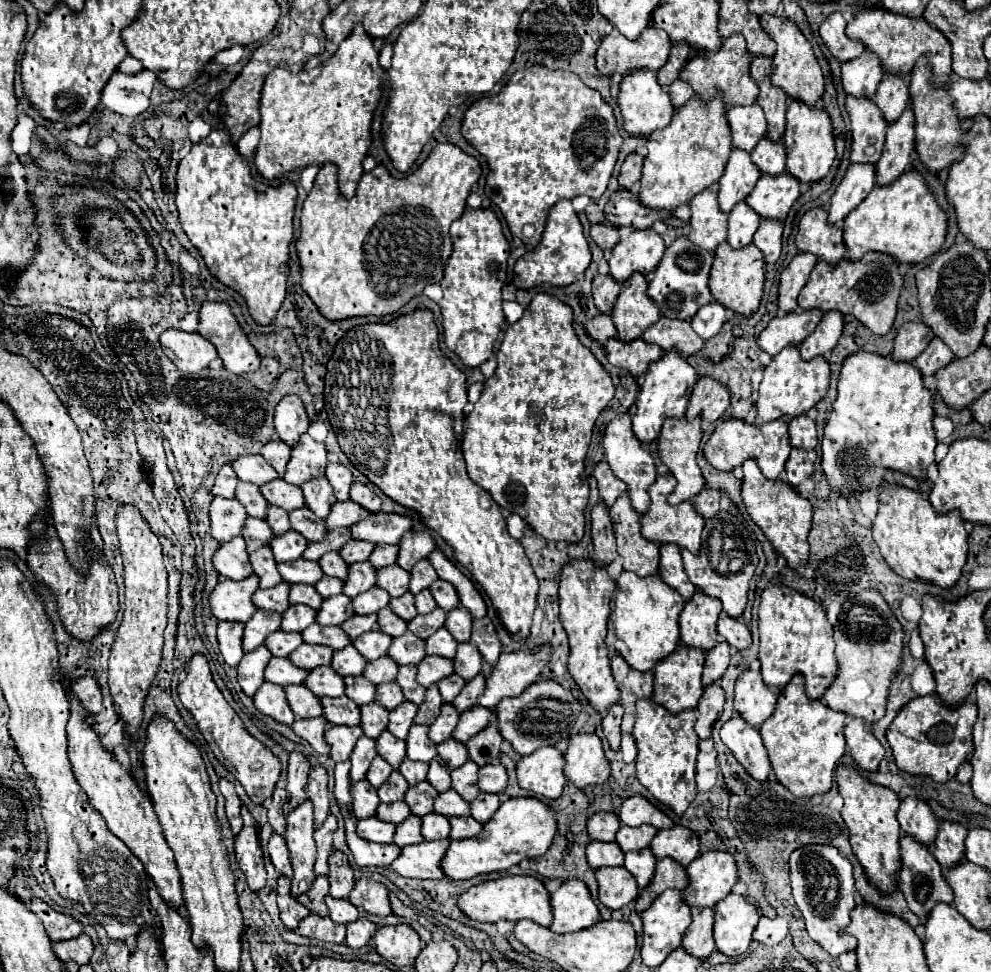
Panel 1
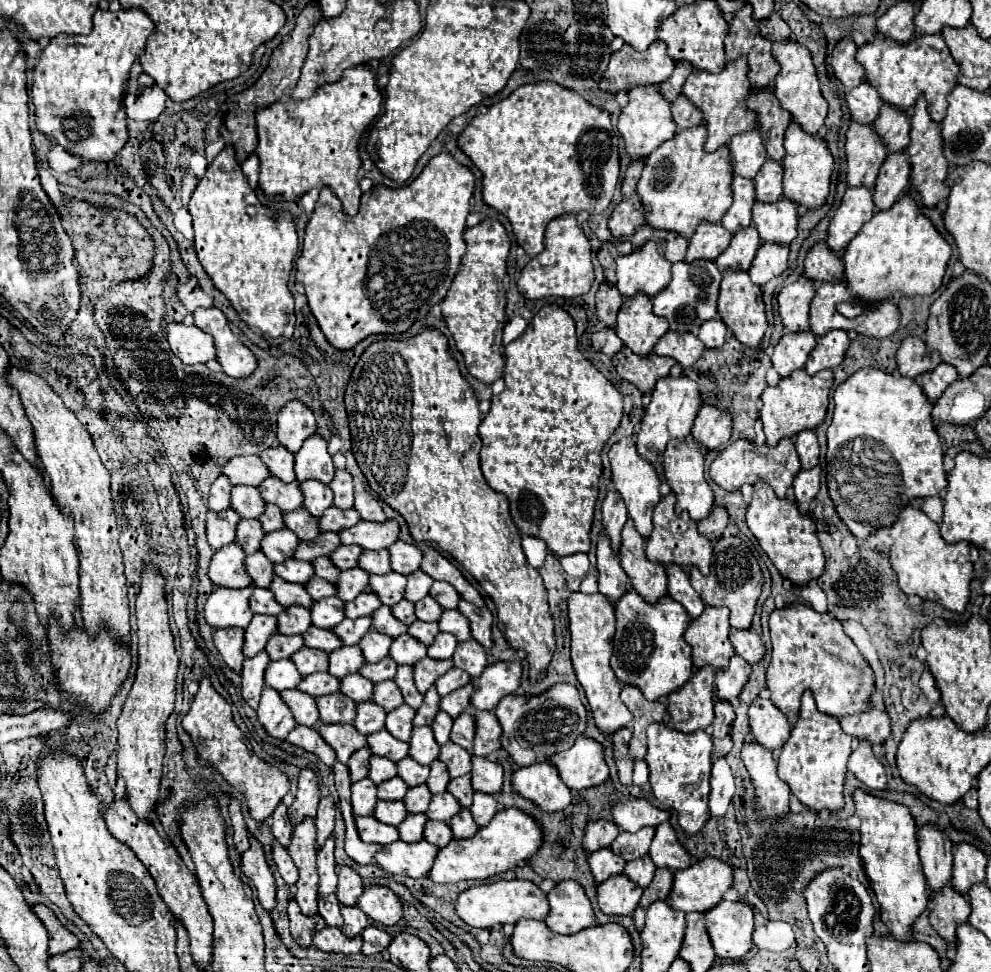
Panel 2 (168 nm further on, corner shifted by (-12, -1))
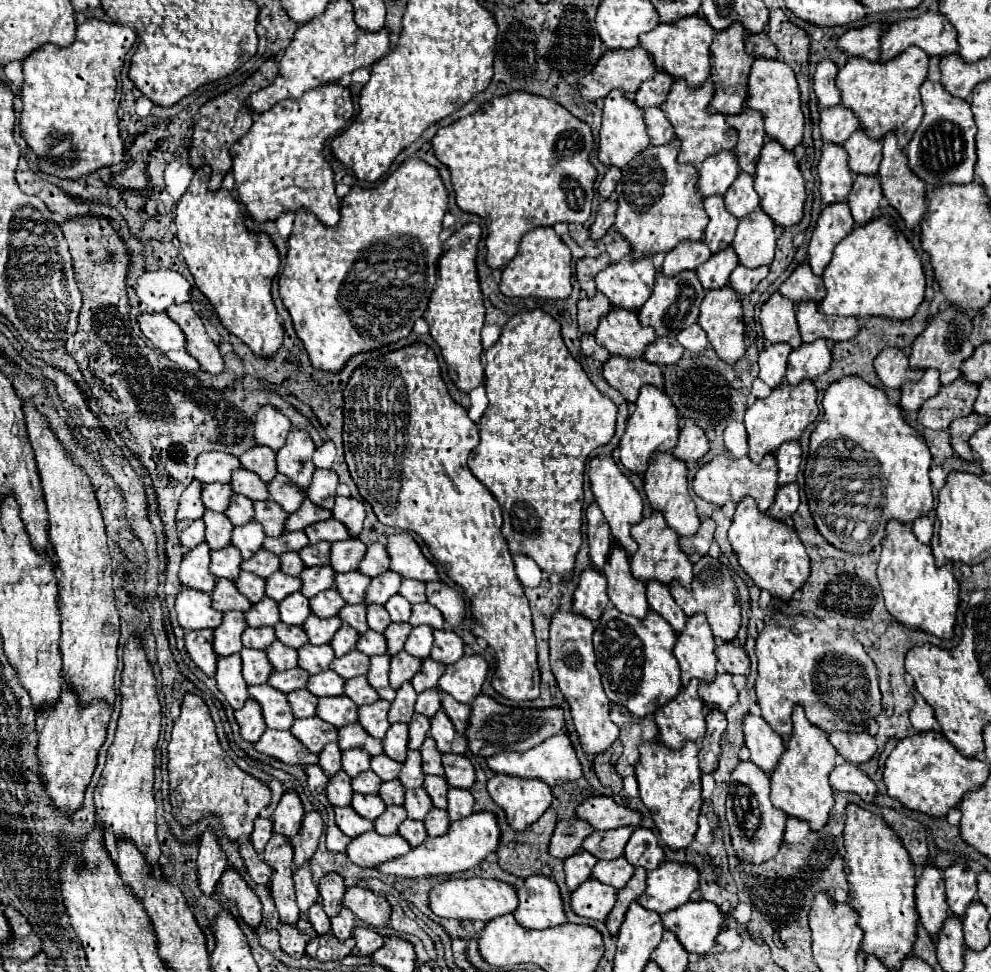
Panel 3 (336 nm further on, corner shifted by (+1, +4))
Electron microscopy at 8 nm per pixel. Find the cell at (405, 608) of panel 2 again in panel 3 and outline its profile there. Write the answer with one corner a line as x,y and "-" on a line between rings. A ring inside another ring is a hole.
369,605
367,607
367,625
369,625
369,629
383,633
389,623
391,621
389,621
389,615
383,609
383,605

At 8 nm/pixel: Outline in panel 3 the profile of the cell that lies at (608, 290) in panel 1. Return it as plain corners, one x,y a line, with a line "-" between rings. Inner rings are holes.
597,293
593,299
587,299
587,297
579,299
577,309
579,309
577,313
579,333
593,335
597,331
599,319
611,311
611,305
609,305
609,299
603,297
603,293

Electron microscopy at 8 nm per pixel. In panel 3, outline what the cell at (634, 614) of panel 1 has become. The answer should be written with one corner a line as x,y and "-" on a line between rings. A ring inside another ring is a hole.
615,607
607,609
595,623
593,647
597,655
597,669
601,683
611,703
627,707
633,717
649,717
659,707
667,705
681,691
679,665
673,655
675,631
655,611
649,611
645,619
637,619
619,613

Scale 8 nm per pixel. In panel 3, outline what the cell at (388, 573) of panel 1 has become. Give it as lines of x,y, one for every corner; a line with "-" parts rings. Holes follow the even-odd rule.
359,571
335,575
335,589
345,599
345,603
363,603
365,589
369,583
371,583
371,579
367,575
361,575

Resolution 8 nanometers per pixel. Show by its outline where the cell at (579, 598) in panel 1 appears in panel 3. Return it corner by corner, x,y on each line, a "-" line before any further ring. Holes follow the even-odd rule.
557,611
551,619
551,637
549,637
549,663
555,675
557,687
561,689
565,701
571,709
571,719
579,735
579,743
585,755
595,757
603,751
609,751
619,737
619,727
609,719
611,701
607,699
599,671
595,667
593,651
593,623
571,611

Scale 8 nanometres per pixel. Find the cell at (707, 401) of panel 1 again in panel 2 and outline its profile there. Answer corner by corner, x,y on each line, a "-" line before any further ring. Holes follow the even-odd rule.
702,404
692,426
692,436
698,444
712,450
728,444
730,430
732,430
732,420
728,412
712,408
712,404

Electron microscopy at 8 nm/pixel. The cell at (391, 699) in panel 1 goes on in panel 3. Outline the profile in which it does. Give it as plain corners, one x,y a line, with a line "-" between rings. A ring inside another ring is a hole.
355,677
355,679
347,679
345,681
345,689
343,695
349,697
353,703
357,705
371,705
379,699
377,691
371,689
371,685
367,683
367,679
363,677

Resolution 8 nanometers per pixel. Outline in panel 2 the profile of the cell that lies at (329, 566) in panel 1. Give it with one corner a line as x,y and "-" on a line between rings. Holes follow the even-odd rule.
328,556
316,558
312,564
314,564
314,570
316,570
316,576
320,576
320,578
332,582
332,584
336,584
336,576
340,576
340,568
336,568
332,564
332,560
328,560

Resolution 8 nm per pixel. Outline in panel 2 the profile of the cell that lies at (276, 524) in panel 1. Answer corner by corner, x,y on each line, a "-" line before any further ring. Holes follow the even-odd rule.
266,504
266,512
260,516
260,522
262,522
262,528
264,528
266,532
274,532
274,530
284,528
282,512
280,512
280,508
276,508
274,504

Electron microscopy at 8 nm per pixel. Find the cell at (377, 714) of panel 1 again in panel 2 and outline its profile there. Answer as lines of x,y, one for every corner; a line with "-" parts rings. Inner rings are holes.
364,702
358,704
358,714
356,714
356,730
370,736
372,732
380,732
384,728
386,712
380,708
376,702

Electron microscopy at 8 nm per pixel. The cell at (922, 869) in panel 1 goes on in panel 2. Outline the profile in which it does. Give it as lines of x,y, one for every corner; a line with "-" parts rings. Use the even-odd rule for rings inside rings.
948,884
948,888
940,892
940,896
932,896
930,892
930,902
934,904
934,908
930,910
930,924
944,940
954,942
956,926
960,922
966,922
970,916
968,900

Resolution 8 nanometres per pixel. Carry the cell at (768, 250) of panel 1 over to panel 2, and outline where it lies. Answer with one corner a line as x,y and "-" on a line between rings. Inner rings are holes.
762,244
748,270
752,282
764,286
772,278
780,276
788,266
788,254
790,246
786,244

